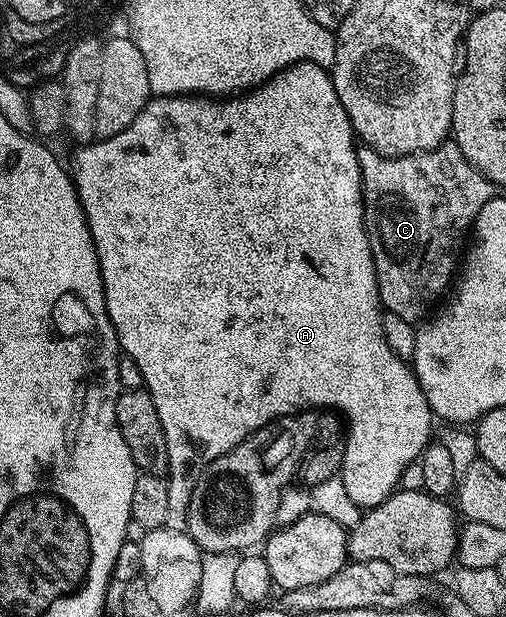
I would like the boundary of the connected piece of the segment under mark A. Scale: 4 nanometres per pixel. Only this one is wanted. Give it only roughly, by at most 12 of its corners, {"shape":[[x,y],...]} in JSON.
{"shape":[[331,72],[153,96],[76,184],[167,526],[271,421],[430,443]]}

